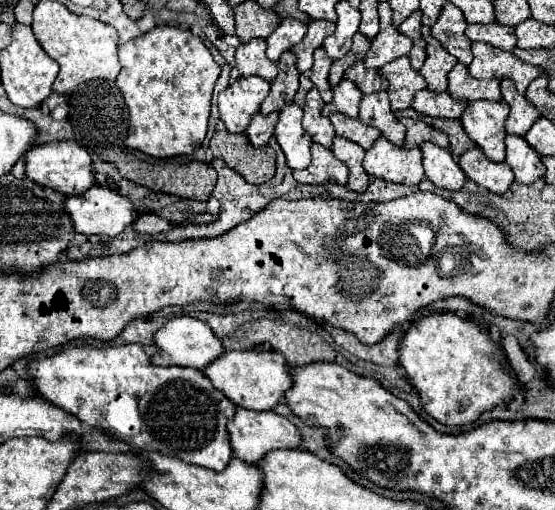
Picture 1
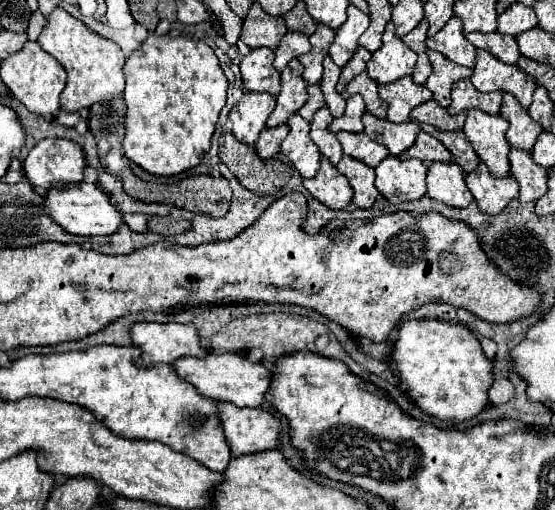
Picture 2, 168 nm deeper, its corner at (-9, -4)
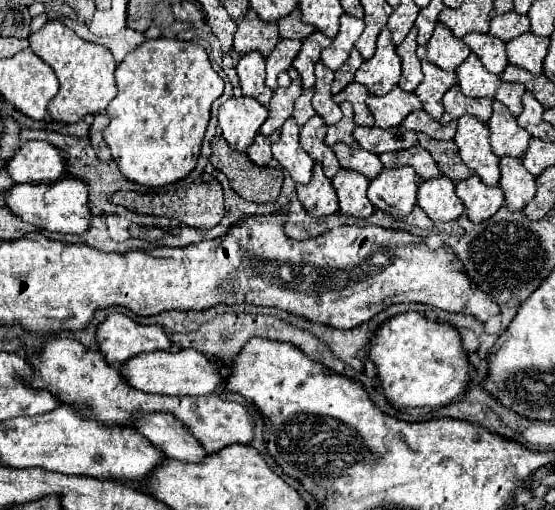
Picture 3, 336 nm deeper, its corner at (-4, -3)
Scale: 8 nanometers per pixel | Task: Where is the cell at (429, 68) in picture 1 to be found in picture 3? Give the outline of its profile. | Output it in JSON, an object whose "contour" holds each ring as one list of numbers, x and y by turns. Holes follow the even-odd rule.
{"contour":[[422,60,422,72,424,80,418,84,414,90,416,96,422,100,422,108,436,120,442,118,444,108,442,108,442,96,444,92,458,82,458,74,454,70,444,70,436,68,436,64]]}

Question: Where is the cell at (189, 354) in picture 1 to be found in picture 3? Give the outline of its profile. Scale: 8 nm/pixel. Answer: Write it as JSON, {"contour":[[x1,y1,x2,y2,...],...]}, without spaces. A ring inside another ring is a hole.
{"contour":[[112,312,98,326,96,340,106,354,108,364,124,364,126,360,154,350,170,350,174,342,158,324,136,324,124,314]]}

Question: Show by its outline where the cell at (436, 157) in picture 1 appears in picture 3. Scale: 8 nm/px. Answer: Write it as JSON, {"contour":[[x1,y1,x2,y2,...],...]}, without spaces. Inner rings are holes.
{"contour":[[448,176,424,180,418,186,418,206,436,222,456,220,464,212,464,206,454,188,456,184]]}

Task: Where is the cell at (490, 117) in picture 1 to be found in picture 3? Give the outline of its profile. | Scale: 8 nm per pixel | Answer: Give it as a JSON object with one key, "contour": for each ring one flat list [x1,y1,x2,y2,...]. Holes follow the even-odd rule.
{"contour":[[466,114,458,118,458,132,454,136,454,142,464,164,474,174,478,174,484,184,496,186,500,180,500,158,494,156,488,134,490,130,484,122]]}

